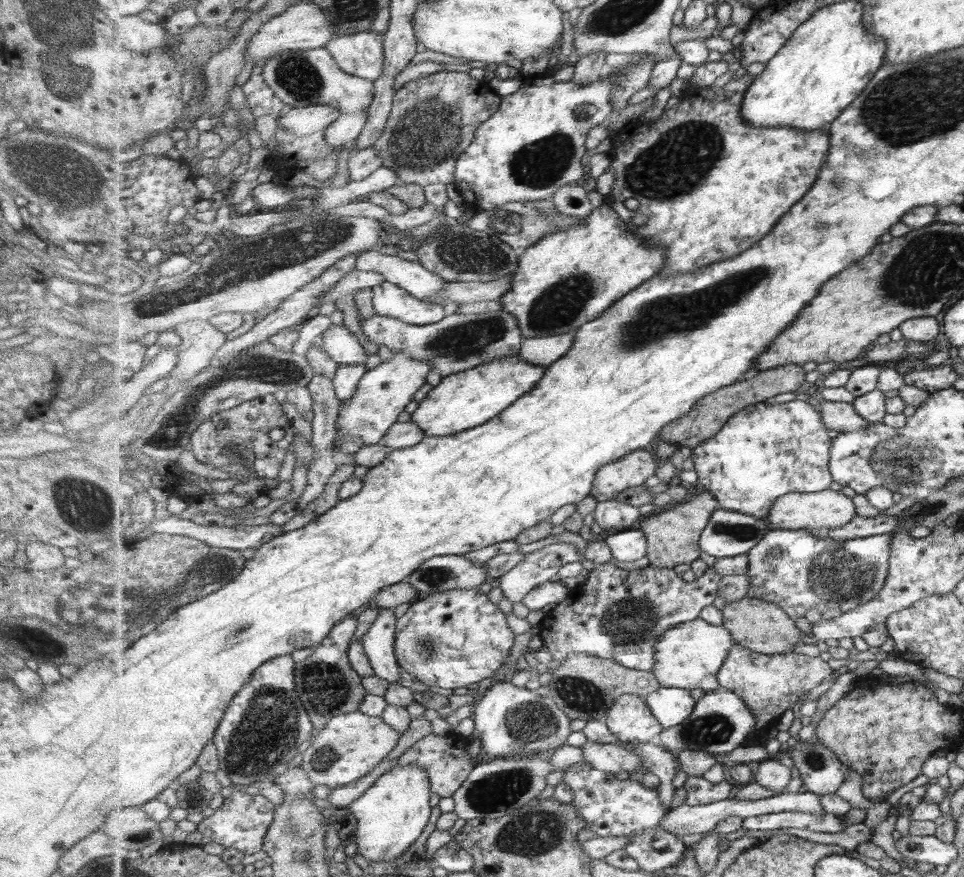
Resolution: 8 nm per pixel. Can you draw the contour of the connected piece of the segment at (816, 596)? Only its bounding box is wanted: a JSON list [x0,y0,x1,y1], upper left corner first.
[747,528,892,620]

